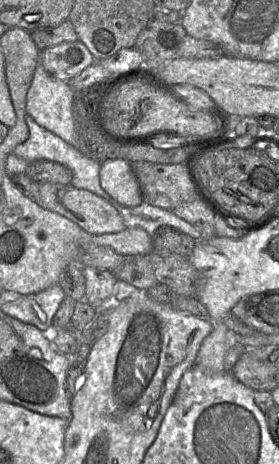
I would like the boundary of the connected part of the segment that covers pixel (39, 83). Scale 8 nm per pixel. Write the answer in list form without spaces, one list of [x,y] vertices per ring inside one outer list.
[[[40,50],[38,52],[38,64],[26,96],[26,113],[38,125],[76,148],[77,131],[73,115],[73,101],[76,94],[67,82],[53,77],[44,69],[41,64],[41,52]]]

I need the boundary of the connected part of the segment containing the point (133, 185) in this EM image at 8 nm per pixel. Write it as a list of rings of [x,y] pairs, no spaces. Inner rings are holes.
[[[110,159],[100,164],[100,183],[118,203],[134,208],[144,200],[132,164],[125,159]]]

